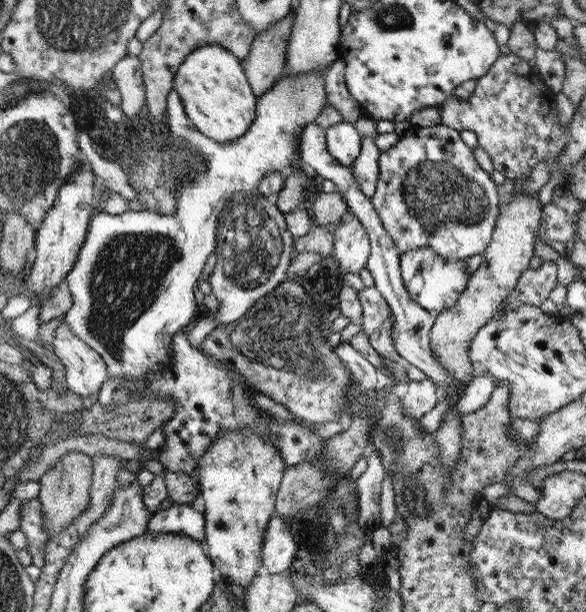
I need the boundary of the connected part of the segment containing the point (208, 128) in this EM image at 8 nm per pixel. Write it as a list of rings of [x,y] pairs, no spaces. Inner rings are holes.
[[[203,45],[189,53],[175,75],[174,88],[179,93],[186,113],[200,133],[226,144],[248,133],[256,118],[258,98],[247,80],[243,61],[222,45]]]

